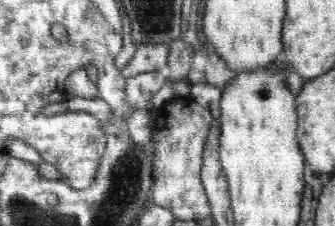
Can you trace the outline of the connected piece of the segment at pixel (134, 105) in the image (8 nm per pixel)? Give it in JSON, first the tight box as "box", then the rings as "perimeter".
{"box":[125,71,165,110],"perimeter":[[[157,71],[145,72],[125,80],[125,103],[131,110],[151,108],[154,94],[163,92],[165,78]]]}

